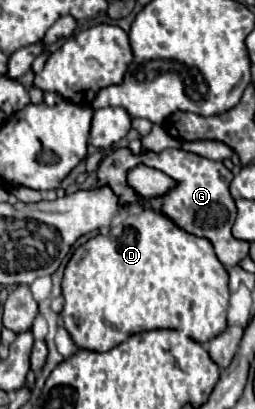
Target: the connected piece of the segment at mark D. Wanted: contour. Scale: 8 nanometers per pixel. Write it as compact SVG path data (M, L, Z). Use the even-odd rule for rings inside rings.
M156 210L128 212L122 224L114 226L110 234L90 238L70 258L62 280L64 328L72 336L78 350L108 352L132 334L148 330L178 330L194 342L206 344L216 334L226 330L228 310L228 274L214 254L206 238L196 238L180 230L172 220Z

